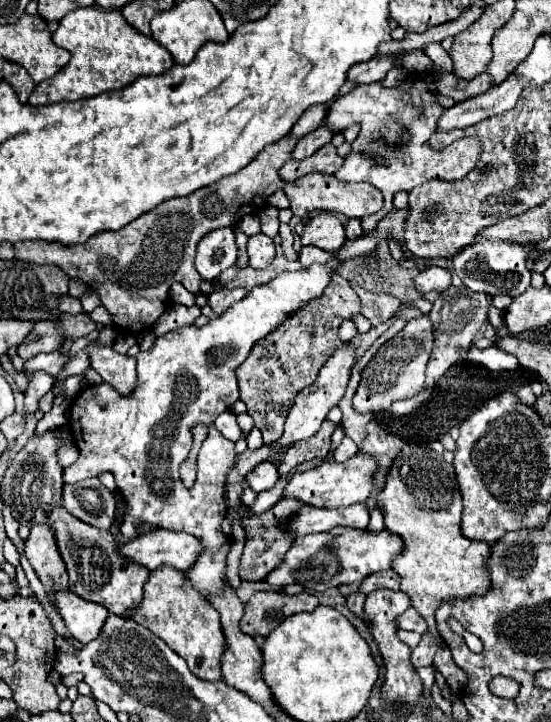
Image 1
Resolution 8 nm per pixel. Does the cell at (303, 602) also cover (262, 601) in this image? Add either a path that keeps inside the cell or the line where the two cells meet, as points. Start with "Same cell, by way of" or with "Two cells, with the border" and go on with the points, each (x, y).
Same cell, by way of (282, 598)

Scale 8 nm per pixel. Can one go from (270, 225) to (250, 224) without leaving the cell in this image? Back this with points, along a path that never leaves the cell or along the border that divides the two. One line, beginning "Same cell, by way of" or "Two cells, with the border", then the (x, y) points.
Two cells, with the border (258, 214), (260, 217), (261, 232)

